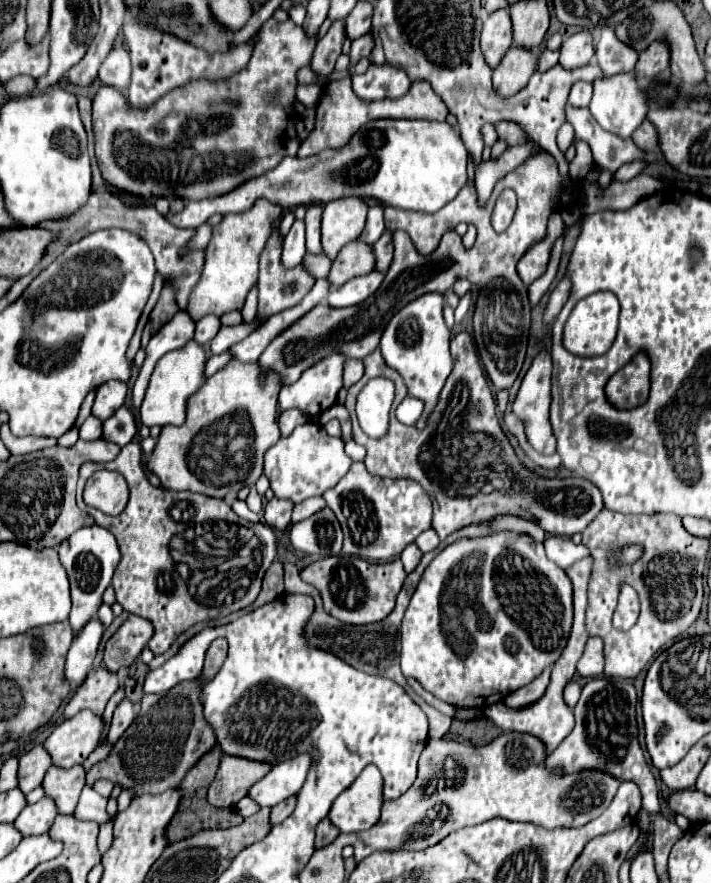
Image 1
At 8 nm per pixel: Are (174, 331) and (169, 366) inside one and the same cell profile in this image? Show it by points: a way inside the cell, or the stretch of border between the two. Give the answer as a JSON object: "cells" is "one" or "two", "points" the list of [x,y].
{"cells":"two","points":[[137,412],[141,407],[157,362],[162,357],[165,357],[165,354],[184,348],[193,339]]}

